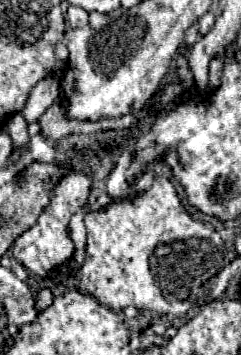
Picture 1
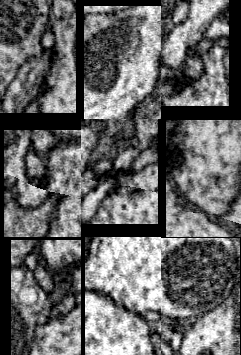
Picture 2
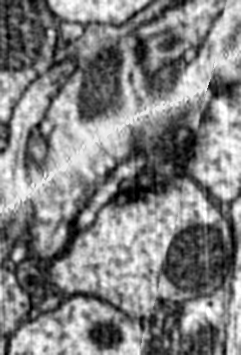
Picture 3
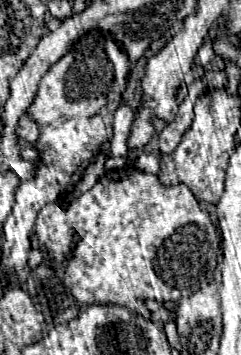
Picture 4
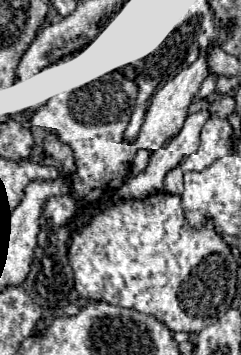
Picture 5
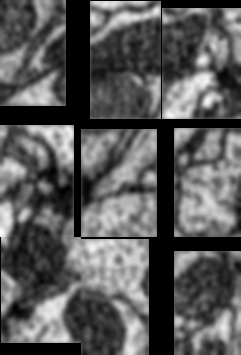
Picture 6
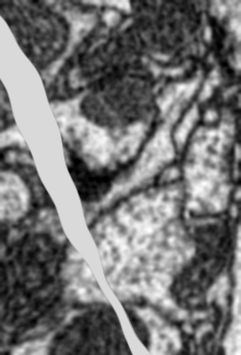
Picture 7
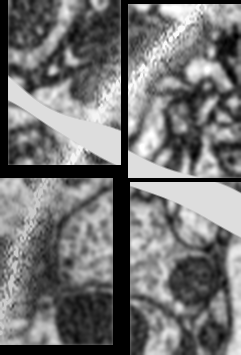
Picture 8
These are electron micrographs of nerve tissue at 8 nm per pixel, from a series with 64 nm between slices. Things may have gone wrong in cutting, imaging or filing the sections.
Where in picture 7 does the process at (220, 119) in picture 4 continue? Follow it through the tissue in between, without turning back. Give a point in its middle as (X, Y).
(206, 186)

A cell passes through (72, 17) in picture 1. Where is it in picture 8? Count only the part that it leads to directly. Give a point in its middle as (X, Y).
(99, 3)

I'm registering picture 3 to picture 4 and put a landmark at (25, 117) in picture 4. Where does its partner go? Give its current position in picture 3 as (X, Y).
(30, 137)

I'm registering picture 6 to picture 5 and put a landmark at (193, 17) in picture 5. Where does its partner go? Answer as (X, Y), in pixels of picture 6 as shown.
(199, 16)

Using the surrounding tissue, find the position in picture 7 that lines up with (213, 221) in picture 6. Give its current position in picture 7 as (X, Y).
(215, 189)

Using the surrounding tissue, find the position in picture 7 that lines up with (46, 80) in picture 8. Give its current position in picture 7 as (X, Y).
(56, 98)

